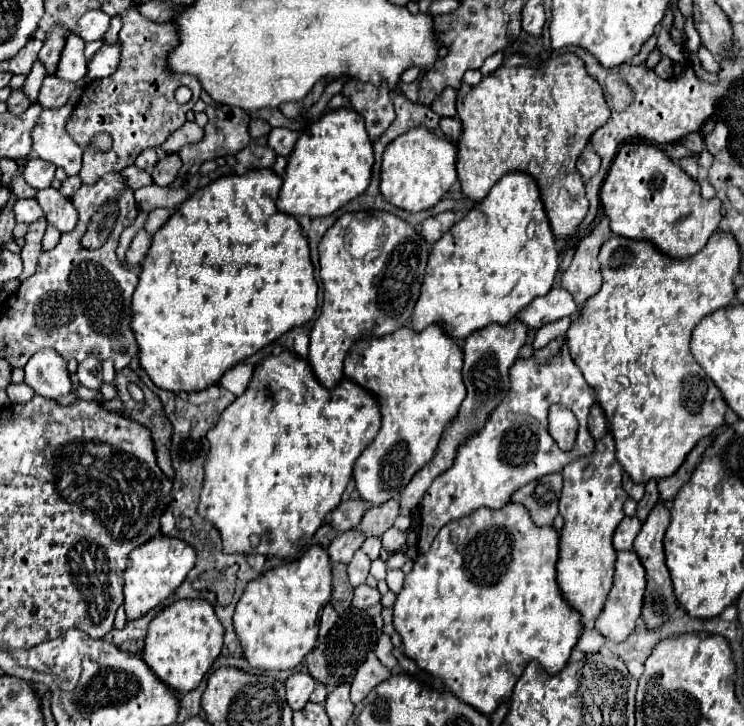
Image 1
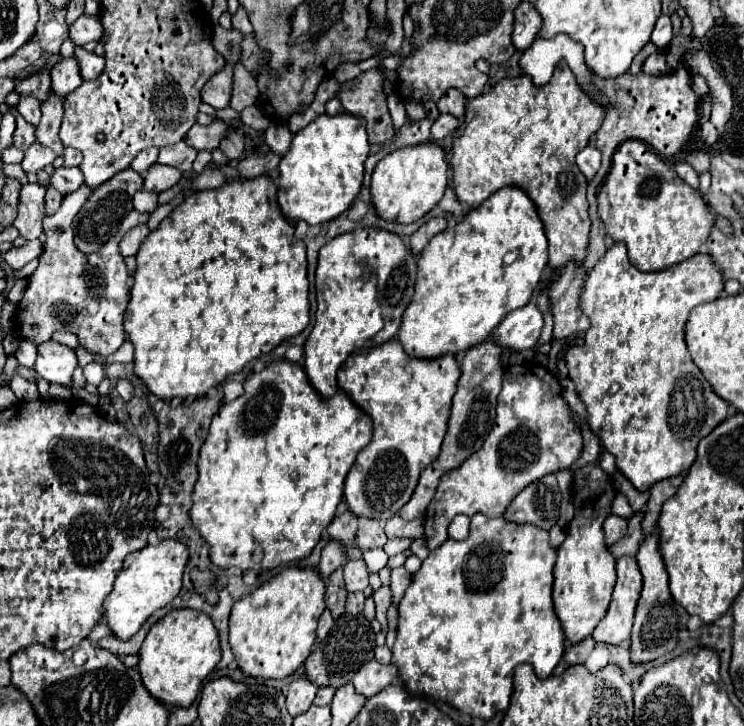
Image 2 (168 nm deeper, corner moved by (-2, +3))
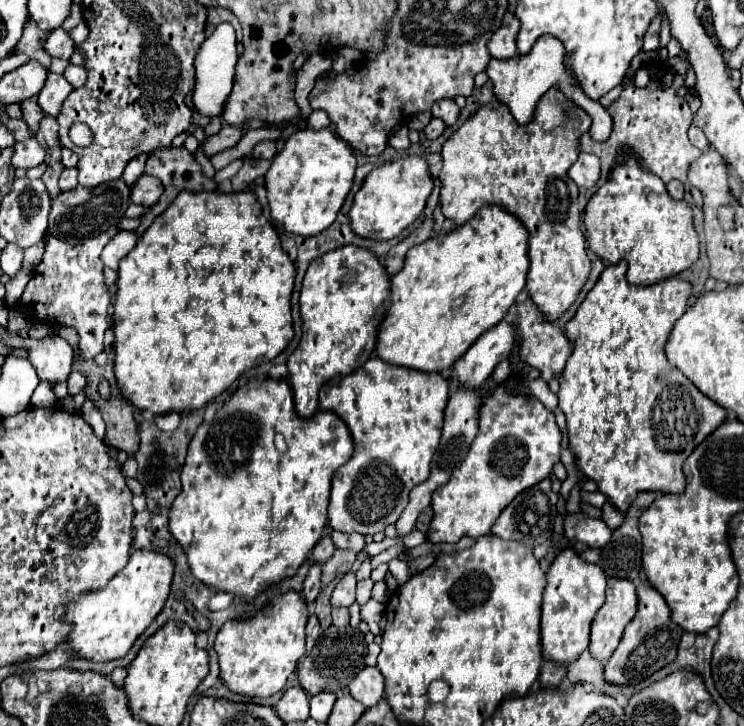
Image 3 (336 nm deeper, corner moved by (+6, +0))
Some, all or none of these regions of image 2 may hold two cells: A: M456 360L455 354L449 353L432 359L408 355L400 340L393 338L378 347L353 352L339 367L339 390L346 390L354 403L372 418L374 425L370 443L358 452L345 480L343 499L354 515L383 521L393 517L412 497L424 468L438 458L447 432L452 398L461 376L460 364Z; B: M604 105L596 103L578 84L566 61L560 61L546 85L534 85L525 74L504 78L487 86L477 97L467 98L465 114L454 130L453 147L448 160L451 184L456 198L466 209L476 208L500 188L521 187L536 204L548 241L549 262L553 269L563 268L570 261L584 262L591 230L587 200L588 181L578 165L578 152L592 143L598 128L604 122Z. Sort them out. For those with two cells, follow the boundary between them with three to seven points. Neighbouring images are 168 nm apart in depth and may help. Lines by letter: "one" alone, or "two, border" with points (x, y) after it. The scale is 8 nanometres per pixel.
A: one
B: one

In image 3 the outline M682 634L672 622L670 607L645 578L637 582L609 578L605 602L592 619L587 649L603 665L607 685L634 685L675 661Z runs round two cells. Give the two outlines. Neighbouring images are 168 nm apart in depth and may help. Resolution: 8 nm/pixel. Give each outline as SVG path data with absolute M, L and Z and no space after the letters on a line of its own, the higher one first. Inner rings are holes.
M645 578L636 582L638 611L633 621L626 625L619 646L614 650L608 663L603 665L603 678L607 685L640 684L657 670L665 668L675 661L678 645L683 634L682 629L671 619L671 610L664 598L654 591Z
M621 578L607 579L605 590L605 602L592 619L591 634L589 636L588 650L595 660L602 665L608 663L608 659L619 646L624 629L633 621L638 611L638 595L636 582Z

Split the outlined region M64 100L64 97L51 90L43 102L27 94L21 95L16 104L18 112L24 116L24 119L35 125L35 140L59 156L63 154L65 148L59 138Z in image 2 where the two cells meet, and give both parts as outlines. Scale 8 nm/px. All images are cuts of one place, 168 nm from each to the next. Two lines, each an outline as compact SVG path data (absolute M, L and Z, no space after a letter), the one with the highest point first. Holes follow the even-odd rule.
M54 90L49 91L45 100L41 102L41 118L38 126L35 126L35 140L40 142L43 147L49 147L59 156L63 154L65 148L59 138L64 100L65 98L54 93Z
M21 95L16 104L18 112L24 116L24 119L31 125L38 126L41 118L41 101L33 95Z

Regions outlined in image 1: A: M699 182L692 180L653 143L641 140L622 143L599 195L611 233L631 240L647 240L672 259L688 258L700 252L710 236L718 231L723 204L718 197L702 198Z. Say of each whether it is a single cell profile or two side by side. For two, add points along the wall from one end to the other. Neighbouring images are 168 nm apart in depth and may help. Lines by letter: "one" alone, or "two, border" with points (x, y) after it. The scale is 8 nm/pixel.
A: one

